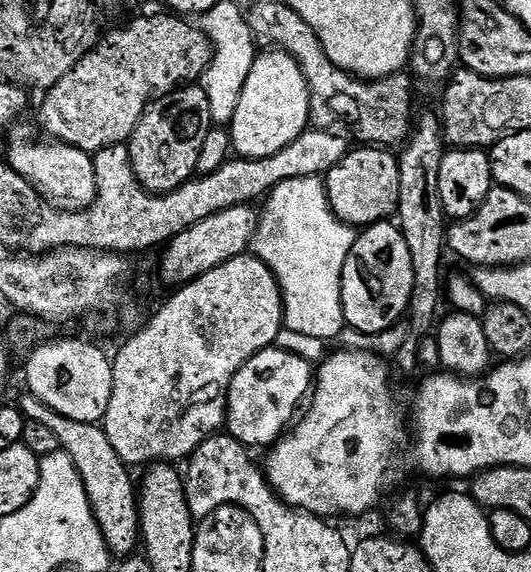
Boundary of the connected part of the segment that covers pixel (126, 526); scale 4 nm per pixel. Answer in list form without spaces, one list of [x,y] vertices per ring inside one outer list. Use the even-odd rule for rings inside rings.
[[[26,396],[20,402],[20,409],[32,422],[45,424],[56,432],[58,445],[65,450],[76,464],[80,476],[84,480],[84,492],[88,496],[88,504],[94,513],[96,524],[104,536],[106,546],[111,555],[130,556],[135,553],[140,542],[138,529],[138,498],[136,497],[136,482],[130,479],[131,467],[116,456],[116,450],[108,444],[108,436],[101,425],[92,422],[72,420],[68,416],[60,416],[52,408],[33,396]]]

